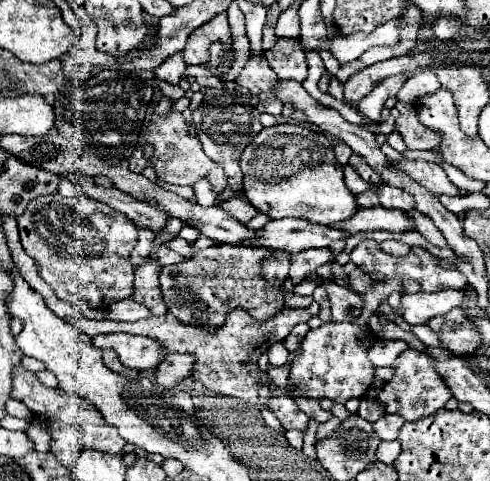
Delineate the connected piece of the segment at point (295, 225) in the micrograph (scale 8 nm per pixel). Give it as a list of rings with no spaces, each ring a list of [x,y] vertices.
[[[308,219],[270,221],[258,233],[260,237],[256,241],[248,241],[248,247],[264,245],[266,249],[280,249],[288,253],[300,253],[312,247],[328,247],[330,241],[344,237],[342,231],[326,225],[316,225]]]

